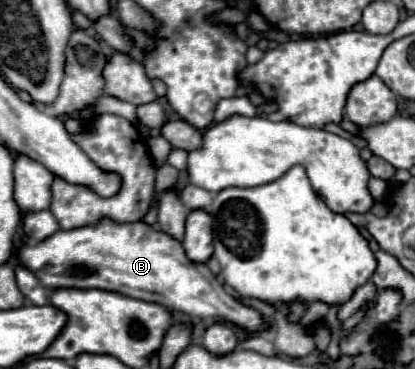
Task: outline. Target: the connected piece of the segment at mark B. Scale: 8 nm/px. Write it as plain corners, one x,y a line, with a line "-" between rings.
109,217
95,225
85,225
69,231
57,231
37,245
25,245
19,251
19,261
35,275
41,271
43,285
55,289
101,289
115,291
133,299
159,303
191,317
221,317
249,333
265,331
261,313
243,305
217,281
205,263
187,259
181,241
165,231
155,231
145,221
117,223

